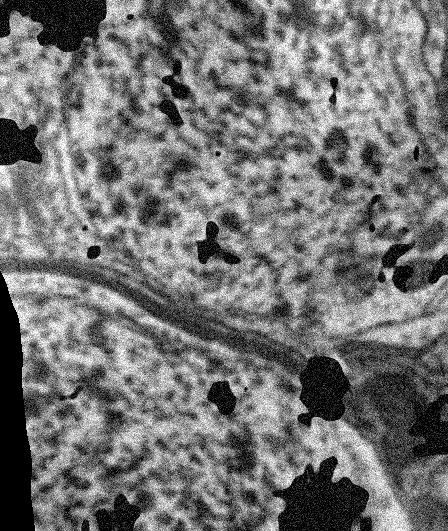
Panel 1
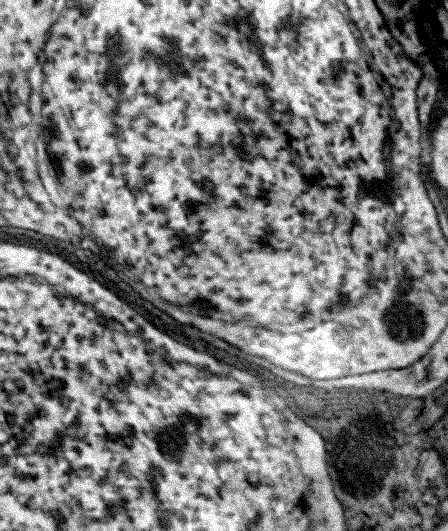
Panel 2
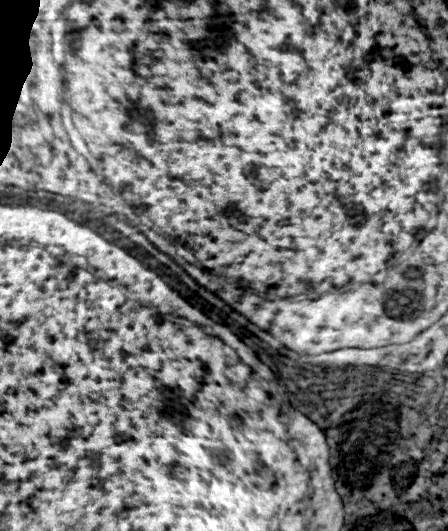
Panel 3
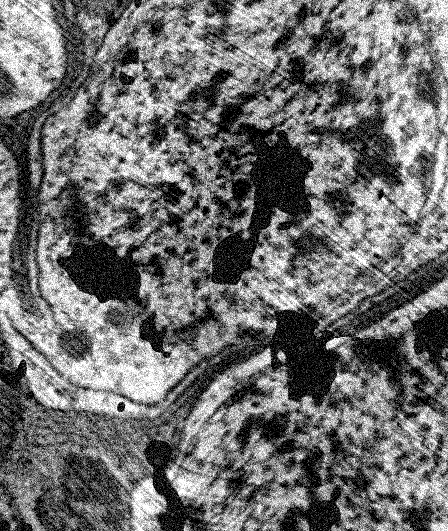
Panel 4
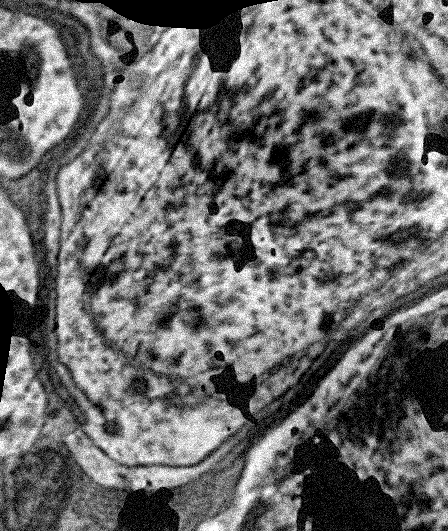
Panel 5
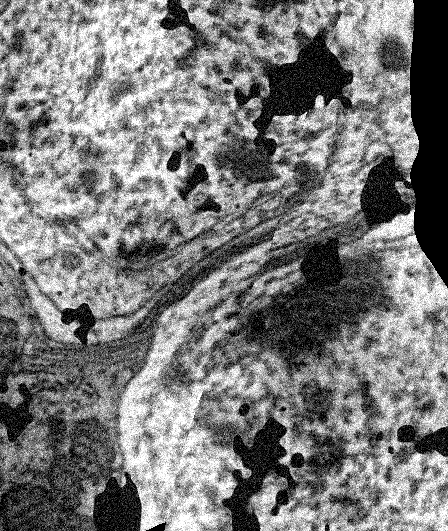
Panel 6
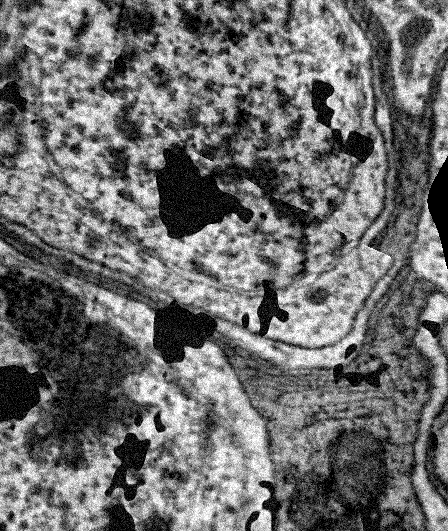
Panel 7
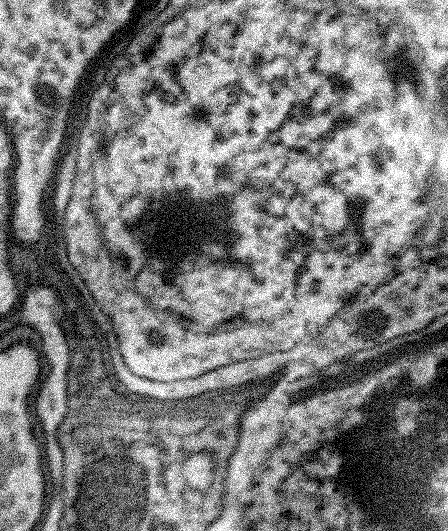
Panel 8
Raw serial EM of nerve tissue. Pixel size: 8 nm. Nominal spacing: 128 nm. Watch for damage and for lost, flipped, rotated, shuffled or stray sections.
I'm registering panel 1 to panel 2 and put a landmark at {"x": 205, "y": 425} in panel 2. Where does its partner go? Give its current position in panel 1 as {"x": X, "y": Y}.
{"x": 265, "y": 431}

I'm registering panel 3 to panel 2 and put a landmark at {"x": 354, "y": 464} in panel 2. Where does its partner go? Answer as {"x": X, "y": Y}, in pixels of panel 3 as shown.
{"x": 362, "y": 442}

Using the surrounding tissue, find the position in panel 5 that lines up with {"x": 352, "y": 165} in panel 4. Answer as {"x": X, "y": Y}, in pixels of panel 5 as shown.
{"x": 372, "y": 200}

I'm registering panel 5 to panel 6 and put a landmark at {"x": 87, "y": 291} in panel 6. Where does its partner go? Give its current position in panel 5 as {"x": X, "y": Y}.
{"x": 142, "y": 434}

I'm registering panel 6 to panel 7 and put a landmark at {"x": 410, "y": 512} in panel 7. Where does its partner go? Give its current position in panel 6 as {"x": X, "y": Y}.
{"x": 6, "y": 476}

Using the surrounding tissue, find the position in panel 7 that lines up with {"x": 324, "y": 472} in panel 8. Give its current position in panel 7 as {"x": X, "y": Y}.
{"x": 152, "y": 401}

